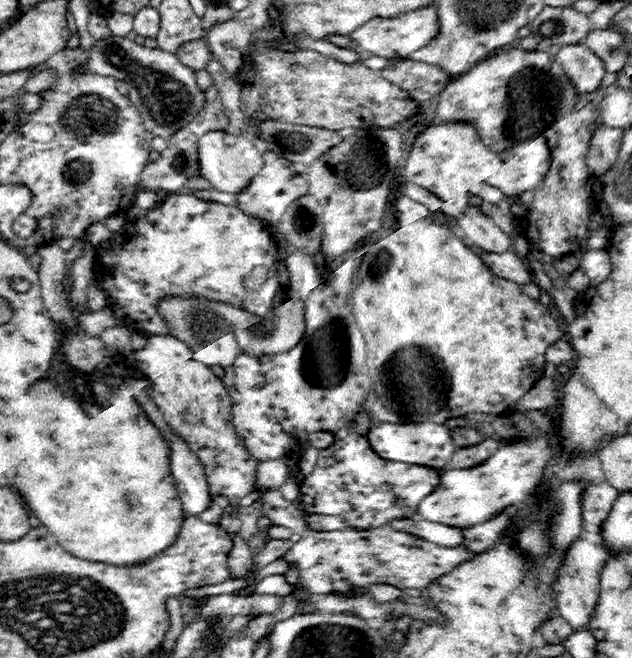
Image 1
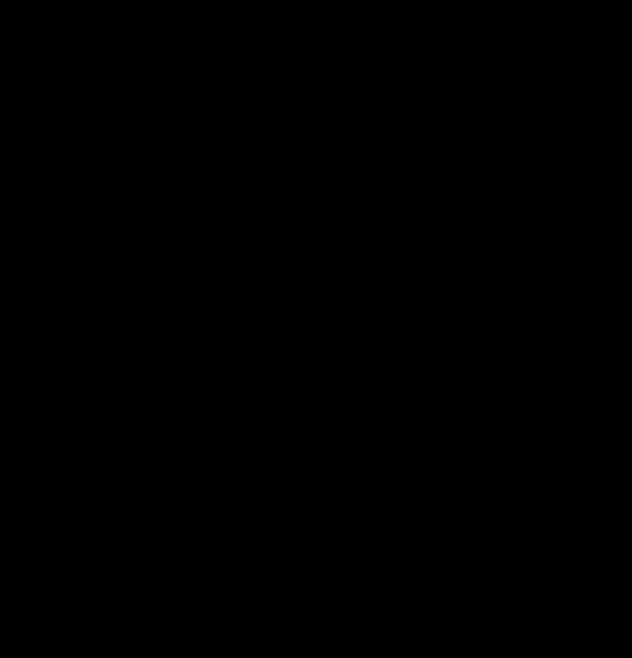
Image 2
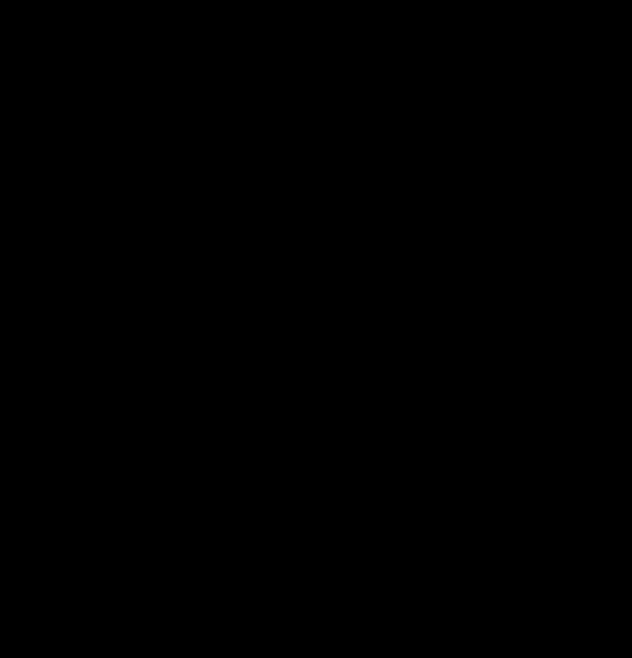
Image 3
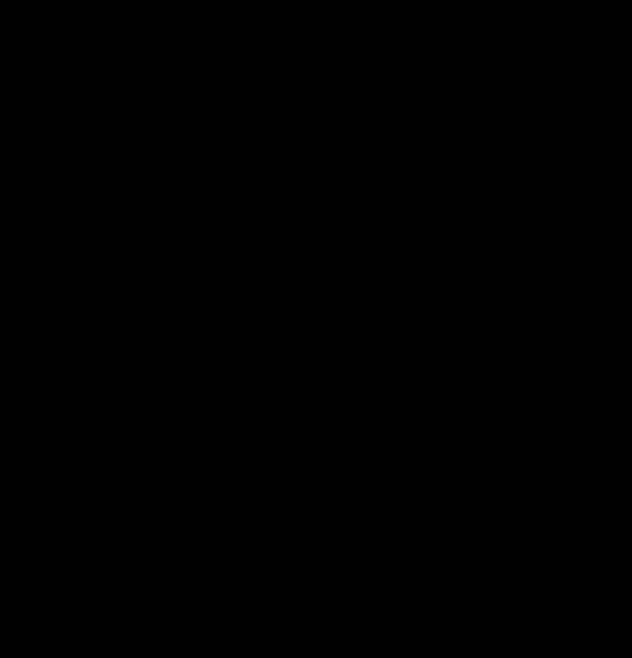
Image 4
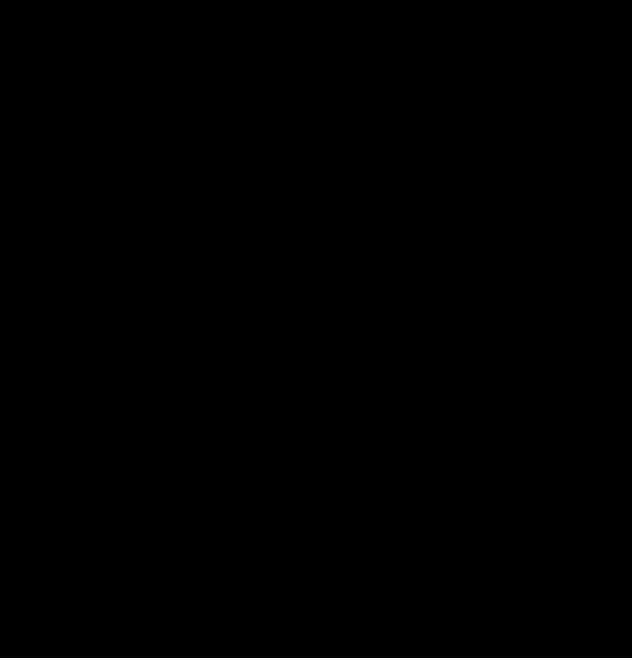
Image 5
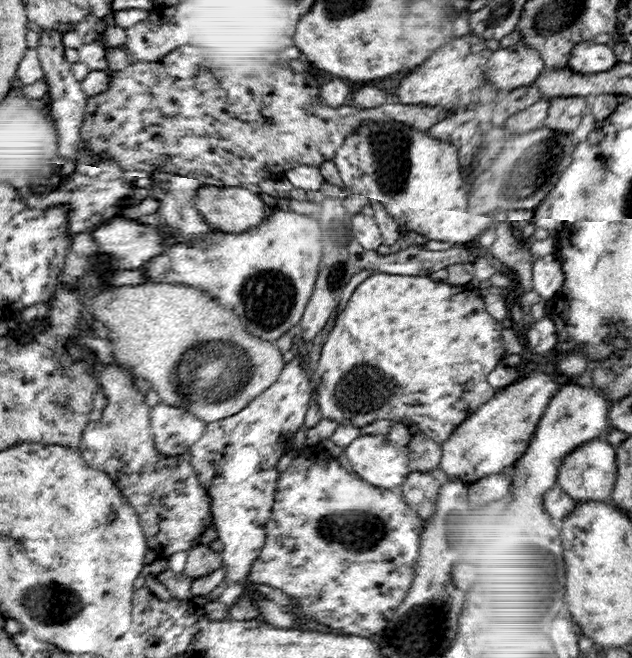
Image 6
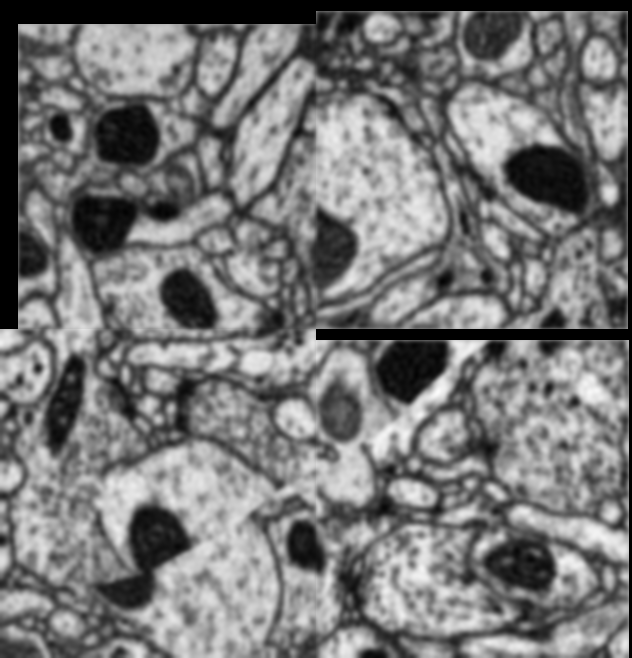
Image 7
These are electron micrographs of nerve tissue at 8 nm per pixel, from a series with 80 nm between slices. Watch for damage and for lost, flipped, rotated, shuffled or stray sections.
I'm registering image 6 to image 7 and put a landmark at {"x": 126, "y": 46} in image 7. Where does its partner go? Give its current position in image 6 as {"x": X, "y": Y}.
{"x": 616, "y": 579}

